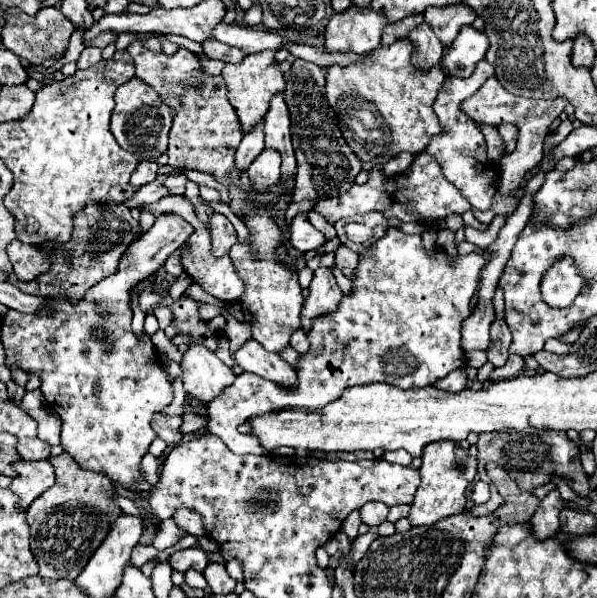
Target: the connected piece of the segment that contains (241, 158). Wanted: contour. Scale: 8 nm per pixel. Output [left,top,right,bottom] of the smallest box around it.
[236,121,264,169]

